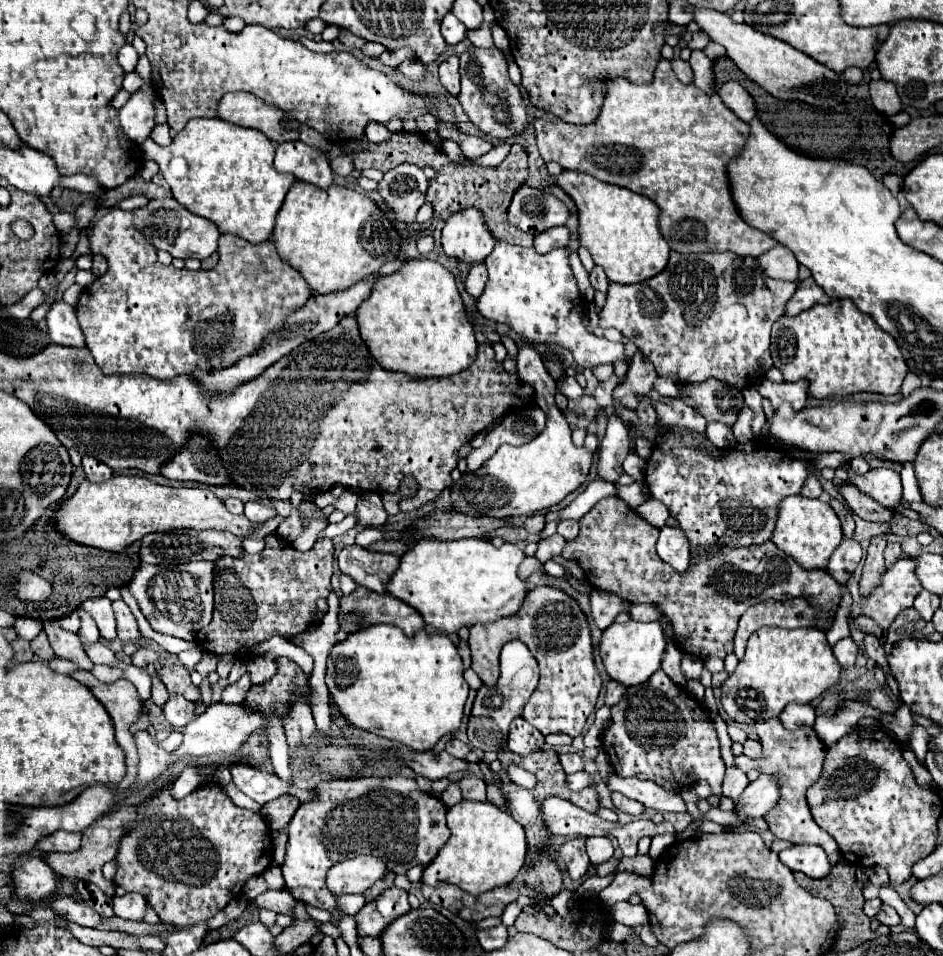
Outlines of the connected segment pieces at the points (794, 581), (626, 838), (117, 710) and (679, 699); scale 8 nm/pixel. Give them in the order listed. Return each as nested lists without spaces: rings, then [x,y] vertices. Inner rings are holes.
[[[607,496],[601,502],[597,502],[581,520],[581,530],[575,542],[565,544],[563,558],[571,560],[575,558],[579,566],[585,570],[587,580],[597,590],[615,592],[623,600],[635,604],[635,602],[655,602],[661,612],[671,618],[671,624],[675,628],[677,644],[683,652],[693,656],[719,656],[725,658],[733,648],[733,636],[737,630],[737,622],[741,614],[757,602],[765,602],[769,598],[785,600],[803,596],[811,604],[821,604],[817,608],[835,612],[839,606],[839,584],[825,572],[825,570],[805,570],[801,568],[791,556],[785,556],[781,548],[777,548],[771,540],[765,544],[755,544],[753,548],[709,548],[709,552],[703,552],[699,558],[691,560],[689,568],[679,574],[669,568],[658,556],[655,548],[657,532],[655,526],[651,526],[647,520],[637,516],[635,510],[631,510],[619,496]]]
[[[633,820],[625,826],[615,824],[613,836],[619,840],[619,846],[621,846],[625,856],[635,856],[637,854],[637,842],[643,836],[655,836],[655,834],[663,834],[663,832],[673,832],[673,826],[669,822],[663,822],[657,826],[651,820]]]
[[[79,670],[79,672],[75,672],[75,674],[73,674],[73,678],[75,678],[75,680],[79,680],[81,684],[85,684],[85,686],[93,692],[93,696],[95,696],[95,698],[97,698],[103,706],[105,706],[105,710],[109,712],[109,716],[111,716],[111,720],[113,720],[113,724],[115,724],[117,742],[125,752],[126,756],[127,774],[117,786],[117,790],[119,790],[119,792],[123,792],[124,789],[129,788],[129,786],[131,786],[131,784],[135,781],[135,772],[137,772],[138,764],[138,754],[135,744],[131,744],[131,741],[129,741],[129,726],[131,726],[133,722],[137,722],[141,716],[145,716],[145,714],[147,714],[147,710],[145,710],[145,702],[139,698],[137,688],[135,688],[129,680],[117,680],[117,682],[111,682],[111,684],[103,684],[103,682],[95,680],[95,678],[93,678],[93,674],[91,674],[91,672],[87,672],[87,670]]]
[[[657,670],[647,682],[627,688],[623,698],[611,708],[611,726],[603,732],[603,750],[609,754],[611,768],[617,776],[651,780],[665,790],[675,792],[679,792],[683,786],[705,780],[715,796],[723,796],[721,782],[725,776],[725,762],[719,754],[719,740],[715,728],[711,726],[709,714],[697,698],[675,686],[663,670]]]

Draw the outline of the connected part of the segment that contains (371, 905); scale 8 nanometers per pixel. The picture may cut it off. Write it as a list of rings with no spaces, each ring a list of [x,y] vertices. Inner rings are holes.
[[[387,888],[373,902],[367,902],[355,916],[357,936],[365,938],[381,938],[381,932],[399,916],[411,912],[407,902],[407,892],[399,888]]]

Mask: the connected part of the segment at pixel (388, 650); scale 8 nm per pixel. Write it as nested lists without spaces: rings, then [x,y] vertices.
[[[377,624],[355,634],[349,634],[343,642],[335,644],[327,658],[327,686],[331,702],[339,712],[355,726],[377,736],[397,740],[413,750],[431,750],[443,736],[455,734],[463,706],[469,694],[469,686],[463,678],[463,662],[455,644],[441,634],[429,634],[419,630],[415,636],[405,636],[397,626]]]

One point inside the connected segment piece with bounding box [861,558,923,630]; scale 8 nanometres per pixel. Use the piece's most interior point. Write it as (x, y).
(899, 585)

